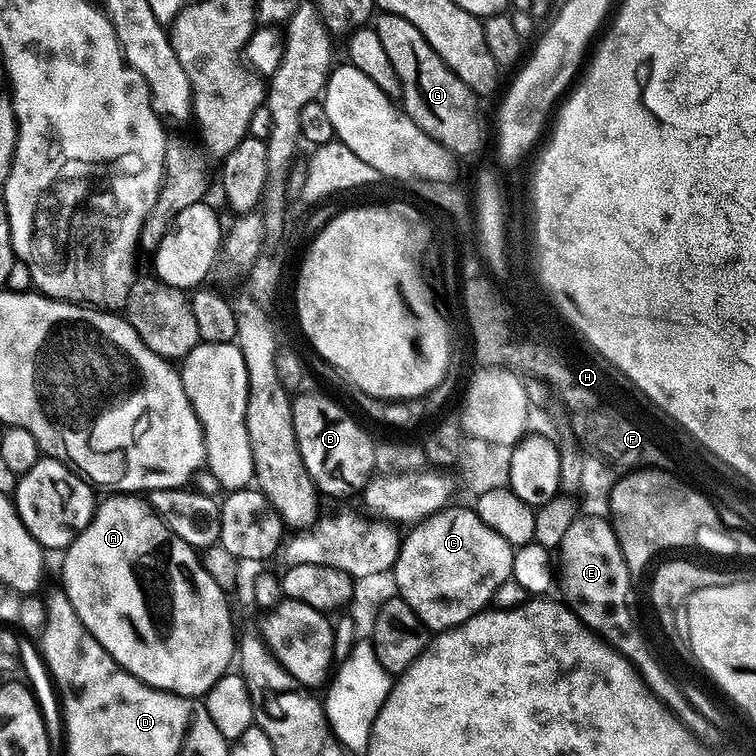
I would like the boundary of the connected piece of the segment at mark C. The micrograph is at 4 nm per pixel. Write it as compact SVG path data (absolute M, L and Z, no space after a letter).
M445 506L407 529L396 559L395 591L418 614L425 628L439 634L464 624L492 604L492 595L512 575L513 545L494 534L471 508Z

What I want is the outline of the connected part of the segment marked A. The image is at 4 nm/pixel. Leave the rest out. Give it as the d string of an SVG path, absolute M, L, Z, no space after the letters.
M108 494L105 500L97 503L95 512L92 513L92 521L82 529L74 538L74 542L63 549L64 565L60 572L64 575L62 590L70 598L82 626L98 638L98 642L114 658L114 662L121 664L134 678L146 682L152 688L161 688L167 692L173 692L179 696L203 697L233 667L234 657L238 652L238 636L232 633L232 612L228 609L229 597L219 588L218 583L207 573L203 566L197 549L191 548L182 538L178 538L166 526L164 519L153 510L147 499L140 494Z

